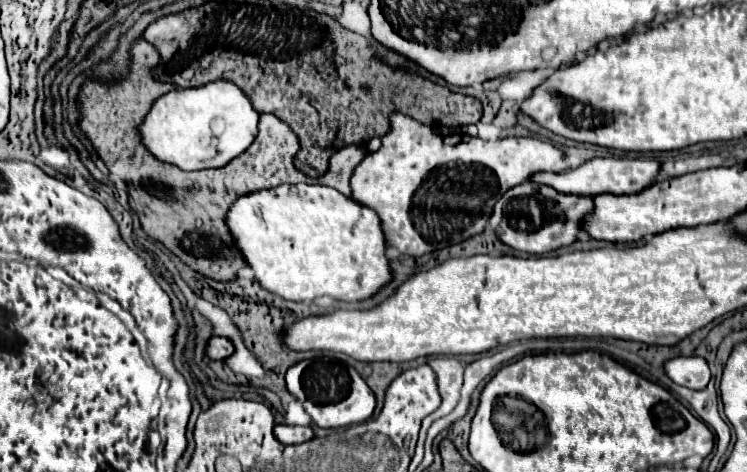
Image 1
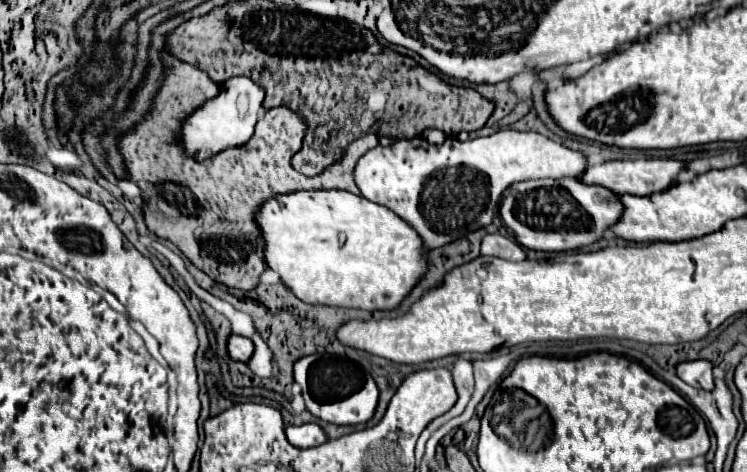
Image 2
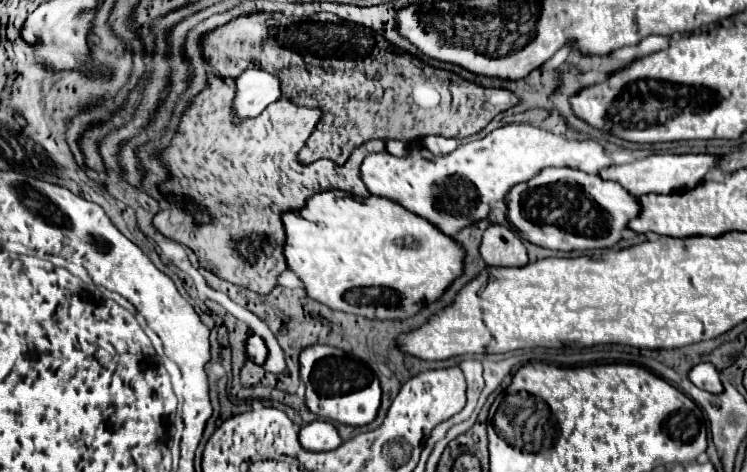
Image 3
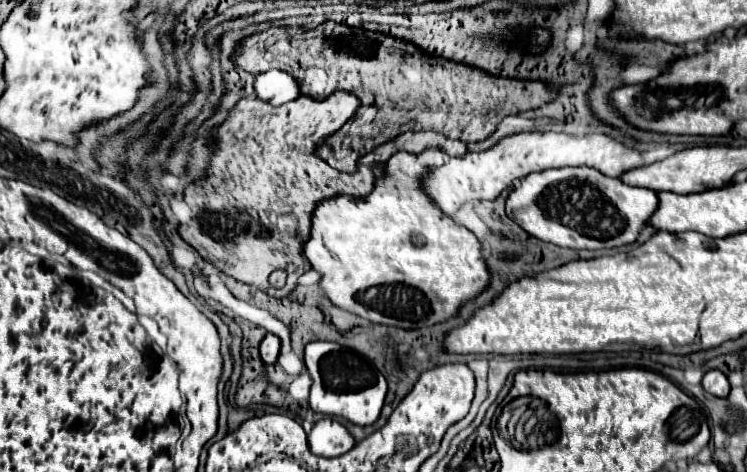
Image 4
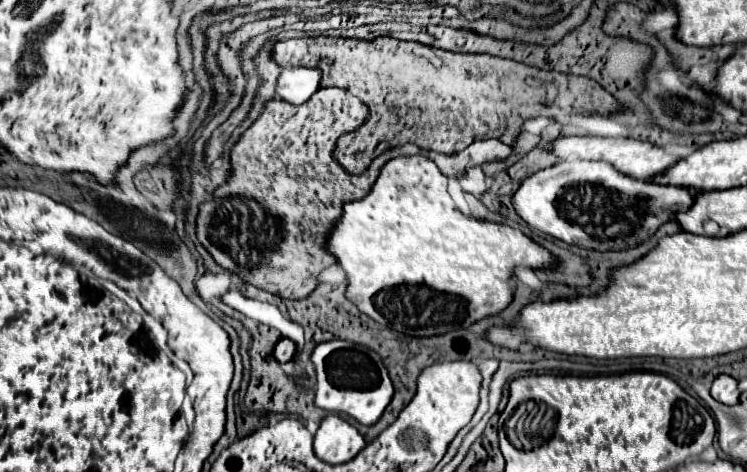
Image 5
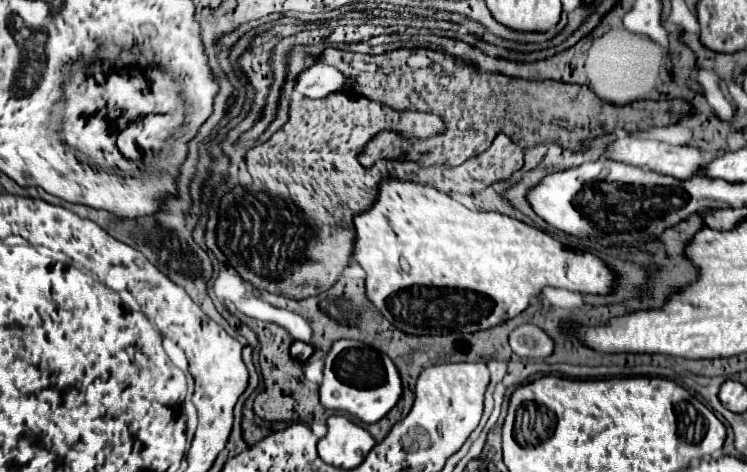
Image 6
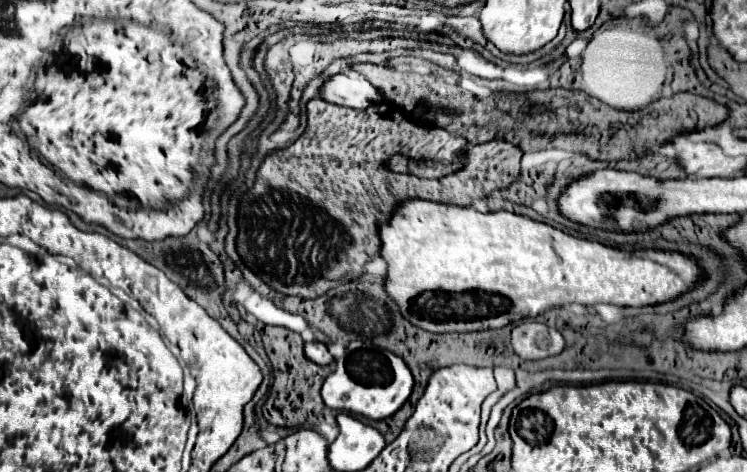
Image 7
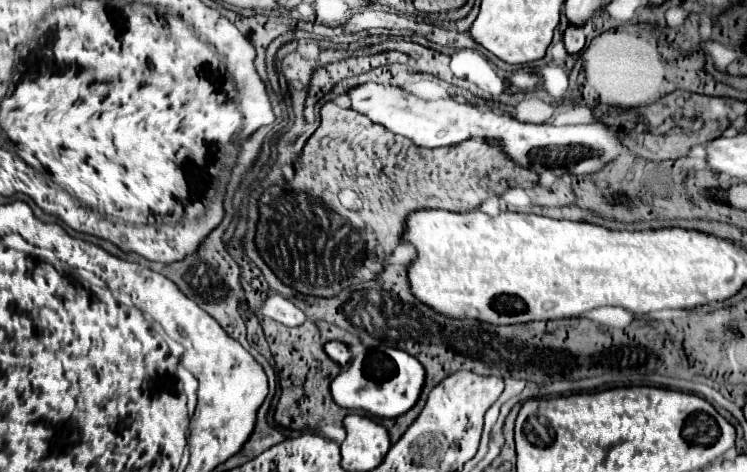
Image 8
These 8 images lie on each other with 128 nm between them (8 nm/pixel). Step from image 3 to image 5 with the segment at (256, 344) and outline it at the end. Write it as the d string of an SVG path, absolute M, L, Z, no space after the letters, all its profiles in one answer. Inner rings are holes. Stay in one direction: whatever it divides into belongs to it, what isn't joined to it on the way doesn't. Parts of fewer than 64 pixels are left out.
M282 338L278 342L276 350L274 350L274 356L278 356L278 360L282 360L282 364L294 360L294 356L296 356L296 344L292 340L288 340L288 338Z

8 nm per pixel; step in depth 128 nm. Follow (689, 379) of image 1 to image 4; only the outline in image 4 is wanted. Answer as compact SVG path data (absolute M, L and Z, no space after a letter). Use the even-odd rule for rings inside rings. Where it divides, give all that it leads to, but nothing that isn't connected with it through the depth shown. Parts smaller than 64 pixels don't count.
M710 370L710 372L706 372L706 374L704 374L704 380L702 380L702 386L704 386L710 394L714 394L714 396L718 396L718 398L726 398L726 394L730 394L730 382L728 382L728 378L726 378L720 370Z

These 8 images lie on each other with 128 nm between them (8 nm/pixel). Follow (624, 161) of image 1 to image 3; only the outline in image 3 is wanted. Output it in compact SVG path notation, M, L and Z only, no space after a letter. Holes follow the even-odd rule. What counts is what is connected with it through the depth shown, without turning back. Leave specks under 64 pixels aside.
M664 154L664 156L648 156L632 164L610 166L600 172L600 178L622 184L628 192L632 192L638 198L648 192L670 194L670 192L680 192L680 190L692 190L704 180L704 176L712 168L716 168L716 164L718 164L718 156L712 156L712 154L680 154L680 156Z

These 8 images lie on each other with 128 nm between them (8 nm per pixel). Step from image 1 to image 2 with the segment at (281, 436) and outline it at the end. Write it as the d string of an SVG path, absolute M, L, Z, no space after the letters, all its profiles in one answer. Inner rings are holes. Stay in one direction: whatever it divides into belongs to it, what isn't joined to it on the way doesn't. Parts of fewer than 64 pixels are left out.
M302 424L302 426L290 426L286 428L288 442L296 448L314 448L328 440L326 432L318 424Z

